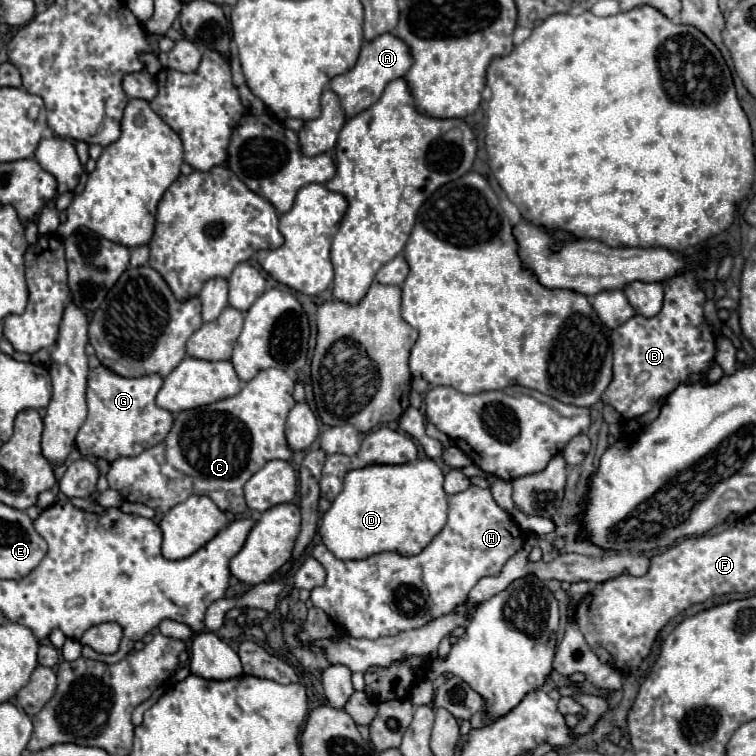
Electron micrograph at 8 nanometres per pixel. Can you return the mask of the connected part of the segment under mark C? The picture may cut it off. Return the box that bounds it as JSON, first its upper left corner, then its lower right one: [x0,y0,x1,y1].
[107,369,295,513]

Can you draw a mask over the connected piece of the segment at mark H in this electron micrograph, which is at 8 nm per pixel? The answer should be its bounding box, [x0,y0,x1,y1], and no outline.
[311,485,525,639]

